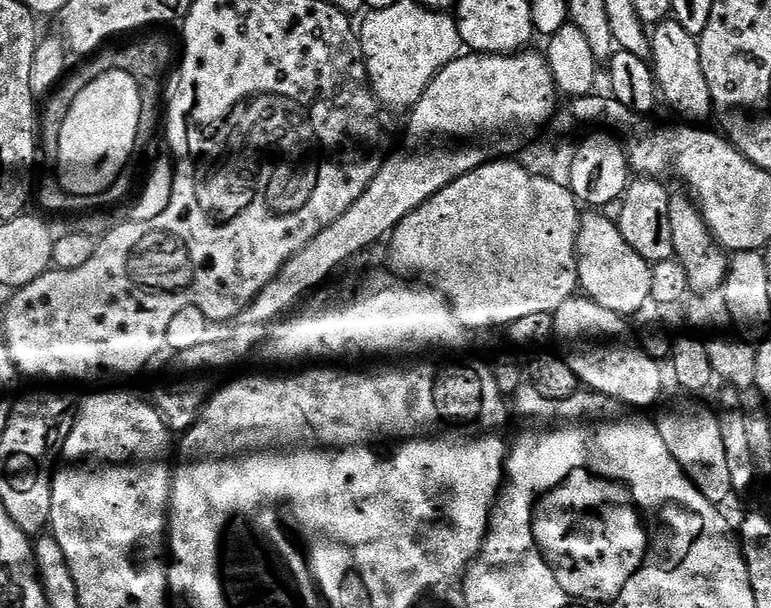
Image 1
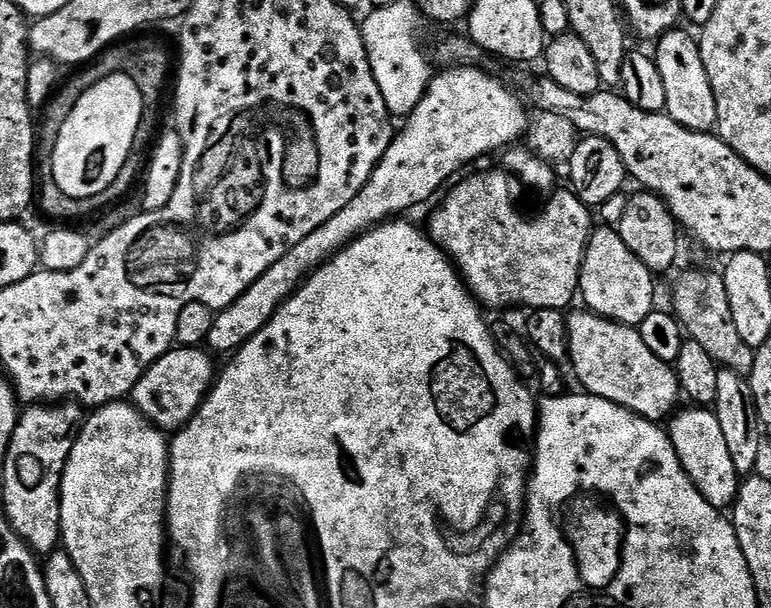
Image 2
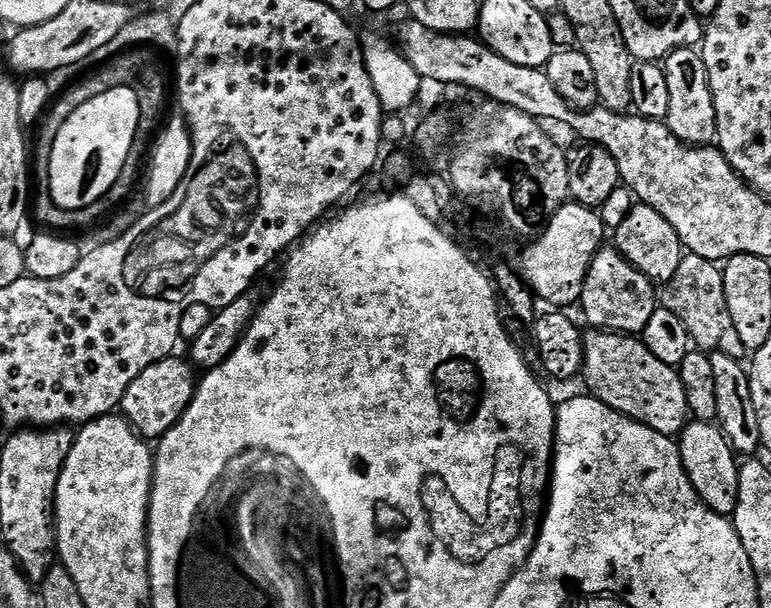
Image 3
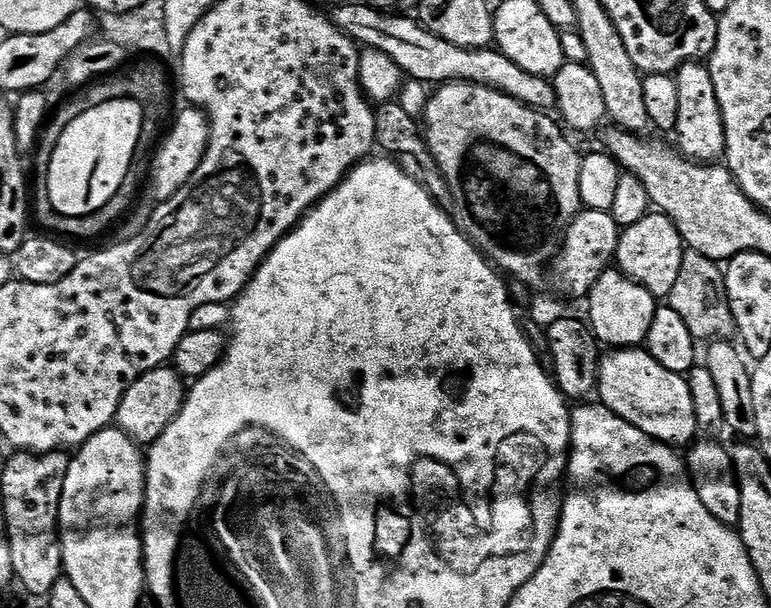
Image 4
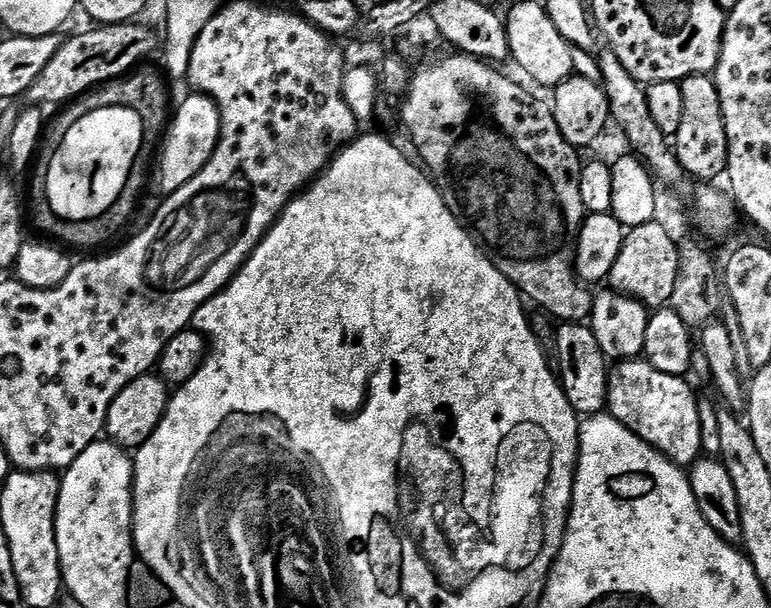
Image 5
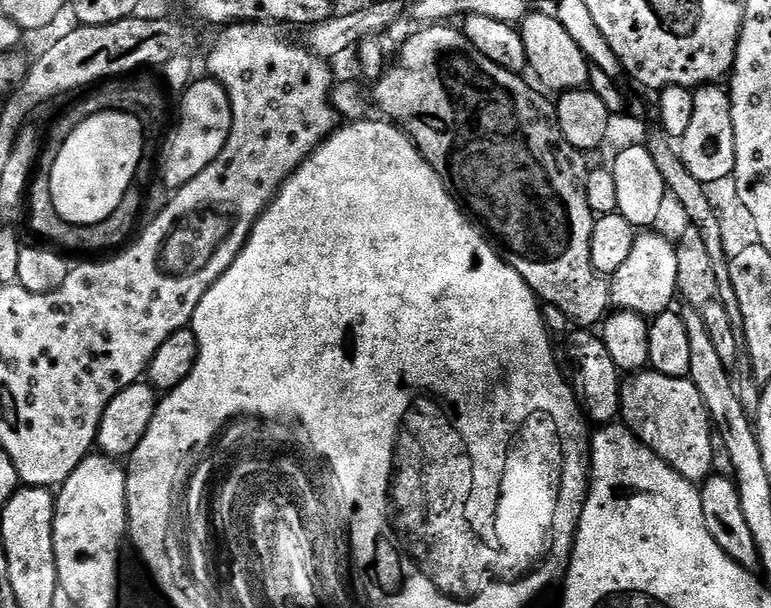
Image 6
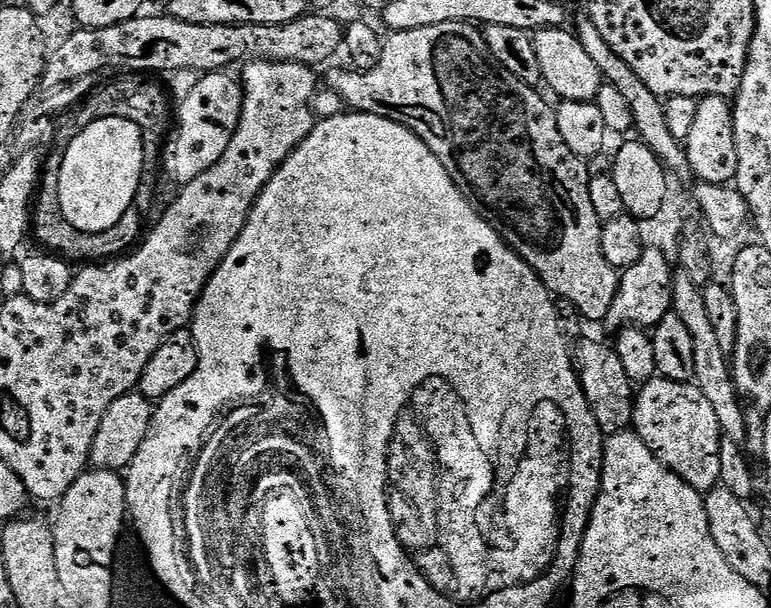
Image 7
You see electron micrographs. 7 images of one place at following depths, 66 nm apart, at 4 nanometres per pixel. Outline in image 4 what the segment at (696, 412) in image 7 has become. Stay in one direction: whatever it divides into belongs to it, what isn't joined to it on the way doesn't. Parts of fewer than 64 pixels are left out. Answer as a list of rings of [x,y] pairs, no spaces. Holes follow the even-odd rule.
[[[643,347],[618,348],[601,355],[598,400],[618,418],[638,426],[642,434],[677,450],[697,439],[694,401],[687,379],[674,370],[666,370]]]

